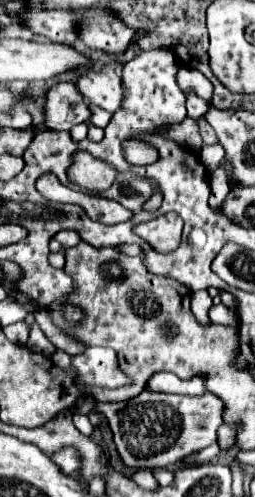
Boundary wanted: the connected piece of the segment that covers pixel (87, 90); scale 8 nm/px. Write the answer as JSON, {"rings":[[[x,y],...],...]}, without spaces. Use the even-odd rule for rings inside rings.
{"rings":[[[109,64],[81,74],[77,88],[91,104],[107,112],[117,112],[121,108],[121,102],[123,102],[121,78],[115,72],[115,68]]]}

